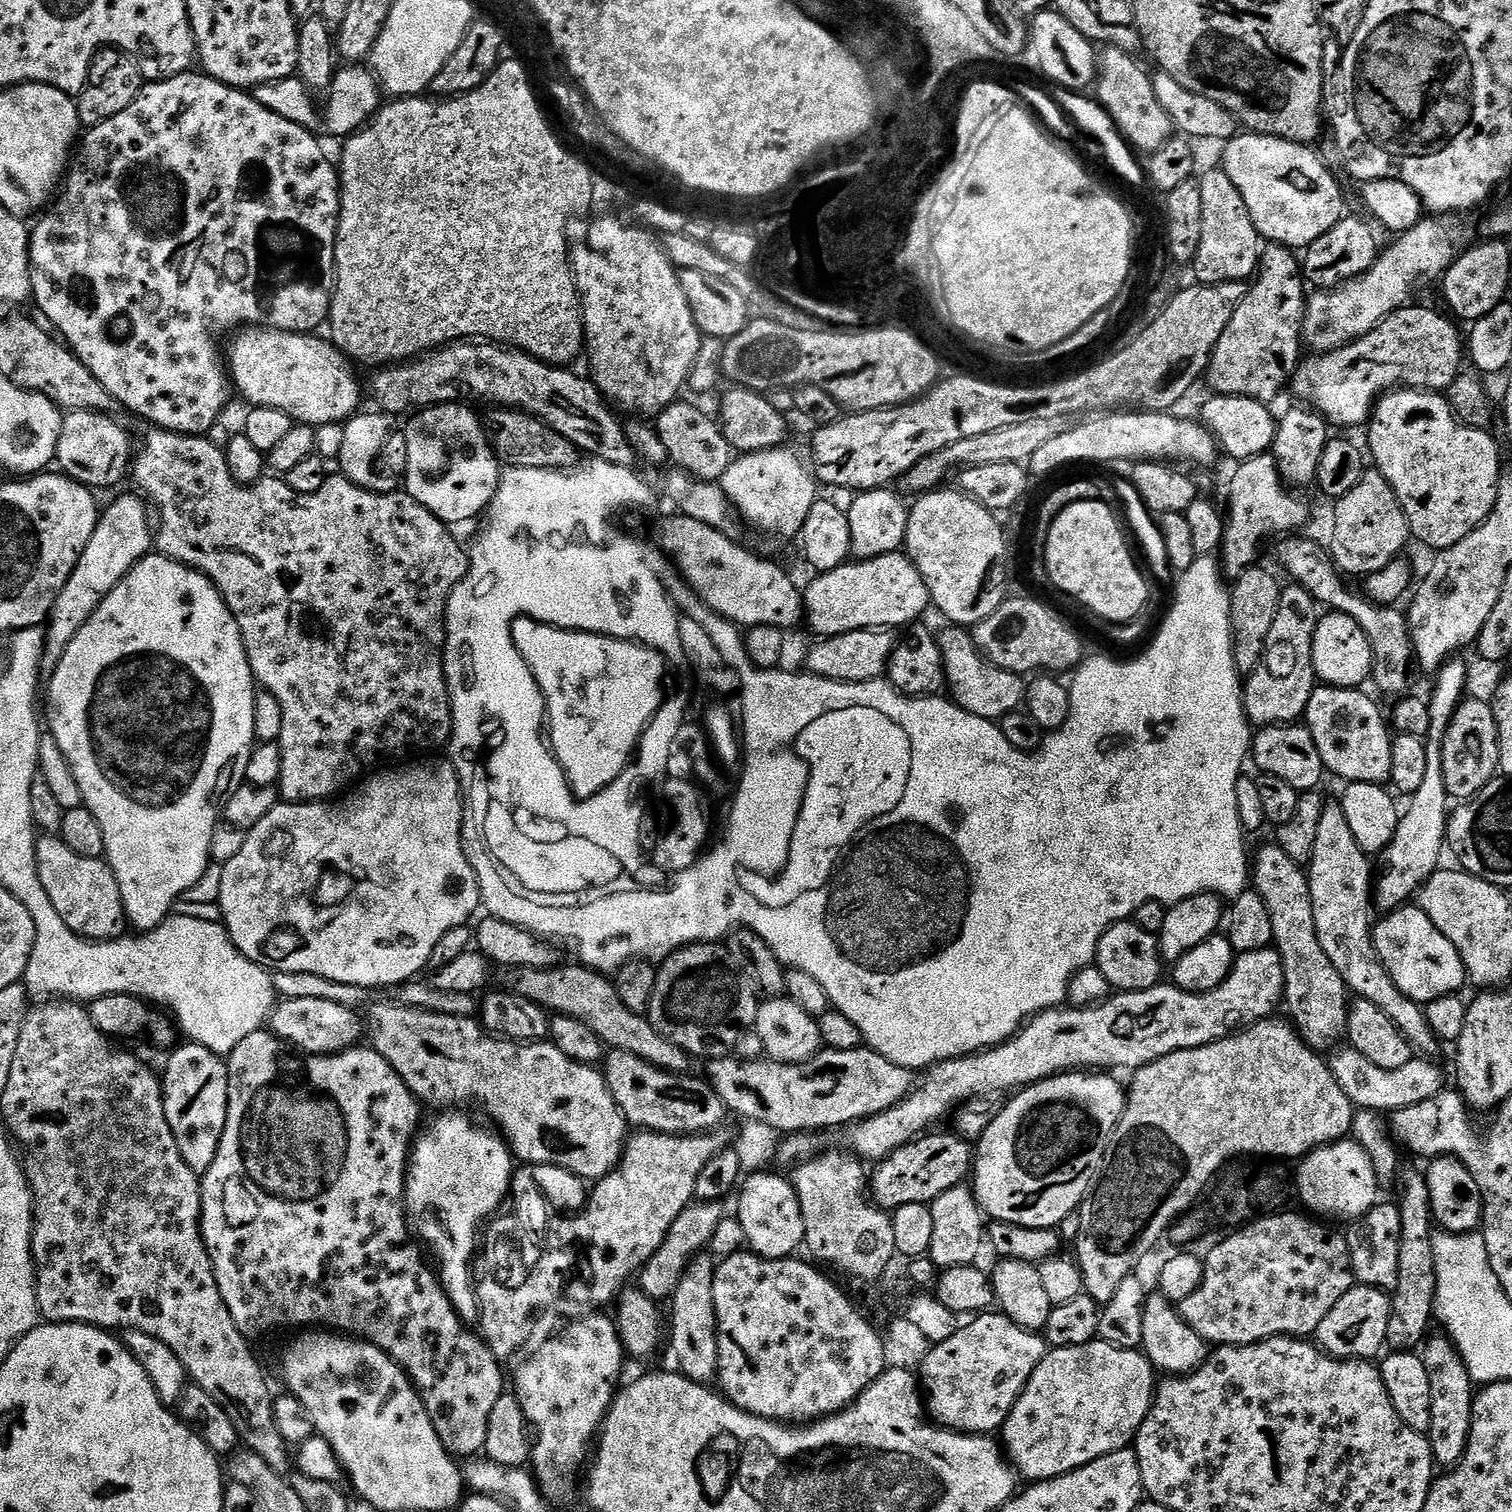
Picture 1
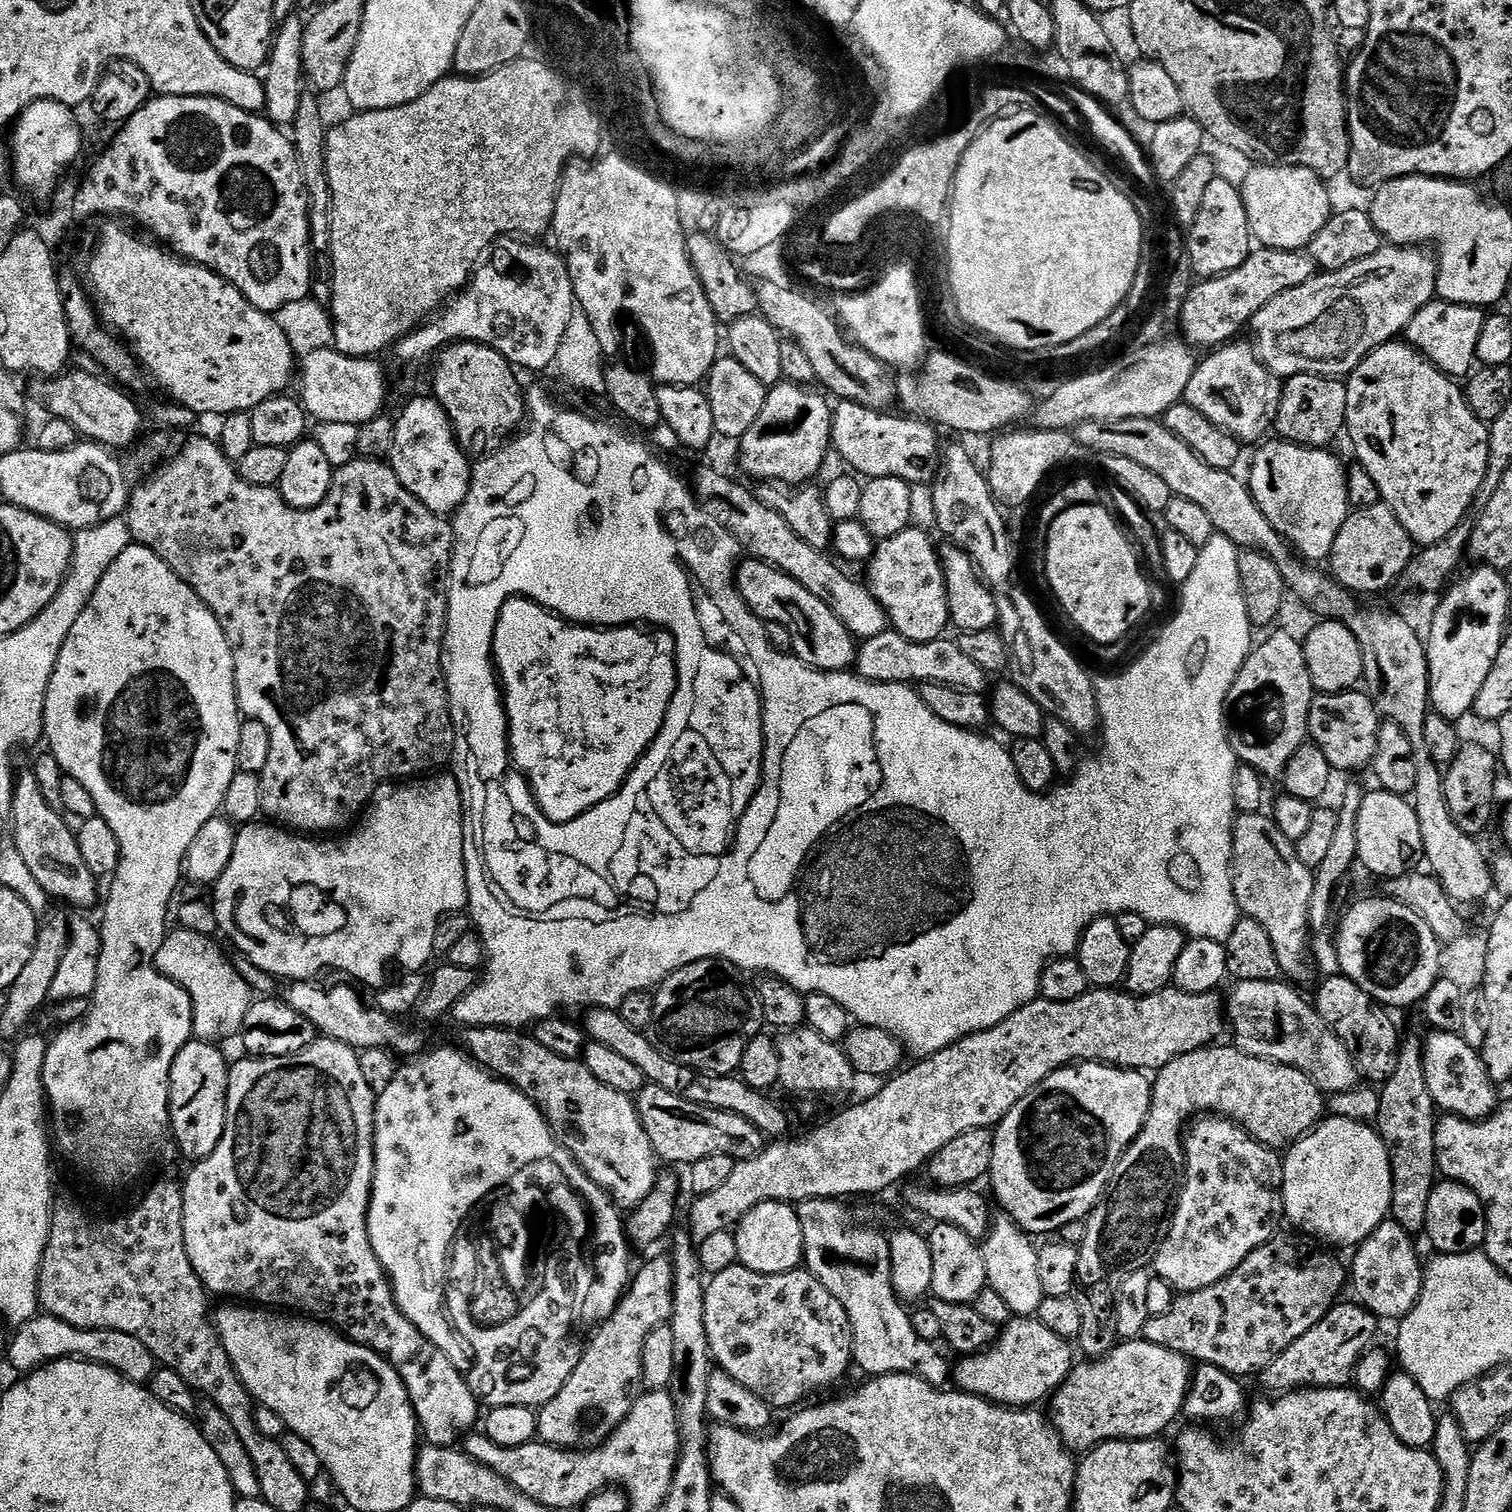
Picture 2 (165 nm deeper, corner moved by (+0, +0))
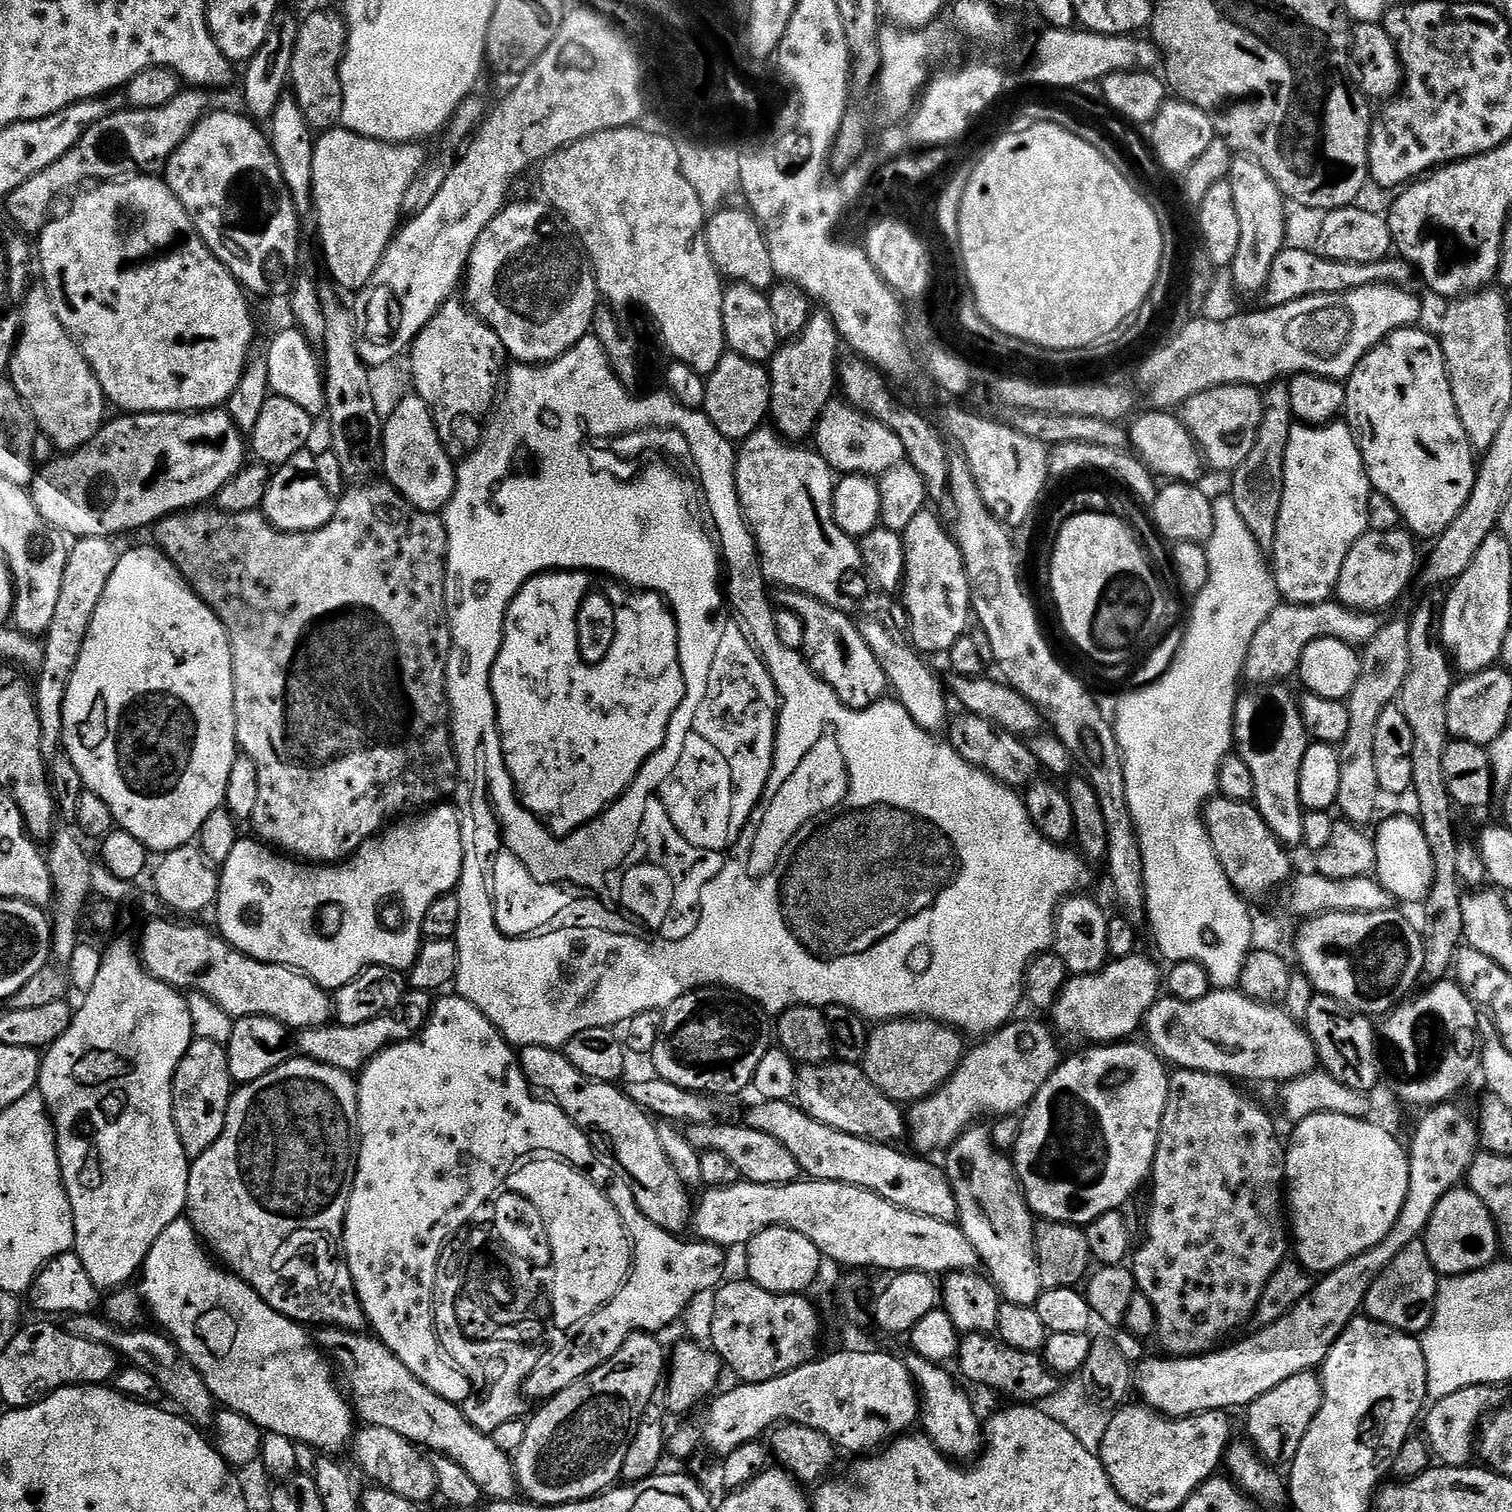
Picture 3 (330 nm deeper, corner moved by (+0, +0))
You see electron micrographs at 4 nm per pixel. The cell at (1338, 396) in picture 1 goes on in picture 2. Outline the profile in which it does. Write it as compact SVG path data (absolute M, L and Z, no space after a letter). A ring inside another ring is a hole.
M1433 298L1414 318L1410 318L1402 336L1407 343L1420 351L1438 370L1453 378L1467 377L1477 363L1478 337L1486 319L1485 309L1455 304L1449 300Z

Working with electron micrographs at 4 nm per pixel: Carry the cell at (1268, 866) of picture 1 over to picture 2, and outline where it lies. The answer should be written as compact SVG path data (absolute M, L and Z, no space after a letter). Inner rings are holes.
M1264 812L1237 815L1236 822L1232 825L1232 885L1236 904L1247 919L1256 920L1258 926L1262 926L1266 934L1270 934L1274 954L1278 954L1280 971L1296 986L1308 984L1312 980L1312 968L1308 965L1308 936L1310 937L1308 924L1310 900L1315 884L1313 873L1313 869L1302 866L1302 858L1298 858L1295 843L1286 838L1282 830L1278 830L1271 815Z

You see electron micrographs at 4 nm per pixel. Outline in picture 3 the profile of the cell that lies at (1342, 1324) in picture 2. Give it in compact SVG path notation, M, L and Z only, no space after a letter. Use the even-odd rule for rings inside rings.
M1315 1371L1299 1372L1294 1374L1293 1377L1286 1378L1284 1382L1278 1382L1278 1386L1274 1386L1272 1390L1266 1390L1253 1404L1248 1405L1246 1409L1248 1417L1244 1420L1245 1426L1248 1427L1249 1437L1247 1436L1247 1439L1260 1457L1269 1462L1277 1462L1276 1460L1283 1458L1284 1451L1286 1451L1286 1456L1289 1449L1304 1436L1304 1432L1314 1418L1314 1414L1320 1409L1320 1402L1320 1378Z

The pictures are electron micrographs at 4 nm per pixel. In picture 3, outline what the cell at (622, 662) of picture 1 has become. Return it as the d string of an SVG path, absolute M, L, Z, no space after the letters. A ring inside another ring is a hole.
M548 576L548 579L539 579L527 583L527 585L519 591L516 597L508 604L508 613L504 615L502 646L496 655L496 661L492 667L492 677L490 678L490 686L492 687L490 695L492 697L492 703L496 706L496 727L498 729L502 754L504 755L504 765L508 771L508 776L516 776L516 784L520 784L520 800L524 800L524 804L518 804L518 806L525 815L529 815L534 822L538 823L538 827L540 827L540 830L544 832L544 834L560 834L560 832L568 832L570 828L578 826L578 824L584 822L588 816L592 816L592 814L594 814L594 812L596 812L596 810L598 810L608 798L622 798L622 790L624 790L624 788L626 788L626 790L630 788L630 780L634 780L636 772L640 770L640 768L638 768L640 760L643 760L646 754L650 754L656 746L660 746L660 738L662 738L664 724L666 724L666 720L668 720L672 708L676 707L676 702L678 702L680 696L682 696L682 680L680 680L680 672L678 672L678 668L683 666L682 654L680 653L680 632L612 632L612 628L600 630L600 628L588 628L588 626L582 626L582 624L578 624L578 614L576 614L575 609L576 600L580 600L580 592L576 592L575 589L575 578L569 578L568 576Z

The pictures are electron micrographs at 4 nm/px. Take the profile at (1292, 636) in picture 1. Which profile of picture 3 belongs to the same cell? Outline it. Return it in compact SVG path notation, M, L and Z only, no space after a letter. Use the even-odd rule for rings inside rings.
M1273 682L1271 684L1252 684L1245 692L1243 689L1236 697L1236 709L1232 715L1232 738L1235 751L1242 758L1242 762L1246 762L1246 766L1250 770L1252 800L1256 809L1262 814L1266 826L1270 826L1270 830L1281 844L1300 846L1304 843L1302 822L1305 809L1301 808L1298 798L1298 770L1302 766L1302 758L1308 749L1310 737L1300 718L1297 697L1295 695L1292 697L1284 687L1283 683Z

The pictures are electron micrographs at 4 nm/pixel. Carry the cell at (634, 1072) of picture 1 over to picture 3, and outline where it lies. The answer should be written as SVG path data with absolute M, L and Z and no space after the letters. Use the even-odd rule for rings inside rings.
M720 1123L687 1125L686 1135L690 1146L694 1146L701 1153L718 1150L718 1154L734 1162L737 1173L749 1184L792 1184L801 1179L798 1162L794 1162L790 1150L786 1150L786 1146L778 1142L778 1138L770 1138L770 1134L762 1134L743 1123Z

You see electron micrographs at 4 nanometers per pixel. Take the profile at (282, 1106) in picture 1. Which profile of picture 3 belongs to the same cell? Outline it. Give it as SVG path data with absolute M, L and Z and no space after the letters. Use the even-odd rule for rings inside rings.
M289 1058L274 1070L262 1074L262 1078L249 1084L239 1085L233 1091L232 1101L228 1104L226 1122L218 1142L214 1142L210 1150L206 1150L191 1161L188 1170L188 1207L186 1209L187 1219L192 1221L197 1236L215 1253L219 1263L233 1276L246 1281L278 1314L305 1326L320 1324L319 1326L345 1328L348 1332L360 1332L366 1324L364 1311L356 1297L354 1282L350 1278L350 1270L344 1263L342 1255L348 1192L352 1188L352 1178L356 1170L354 1159L356 1085L357 1081L349 1073L338 1070L334 1066L326 1066L322 1062L303 1058Z

